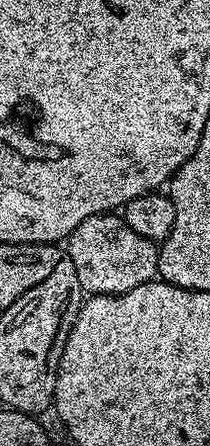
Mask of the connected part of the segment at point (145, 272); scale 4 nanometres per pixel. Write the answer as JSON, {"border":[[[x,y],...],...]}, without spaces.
{"border":[[[115,213],[85,217],[65,240],[65,250],[69,261],[73,261],[73,269],[77,269],[77,281],[88,296],[129,293],[137,285],[152,282],[159,273],[159,247],[141,237],[141,233],[133,233]]]}

